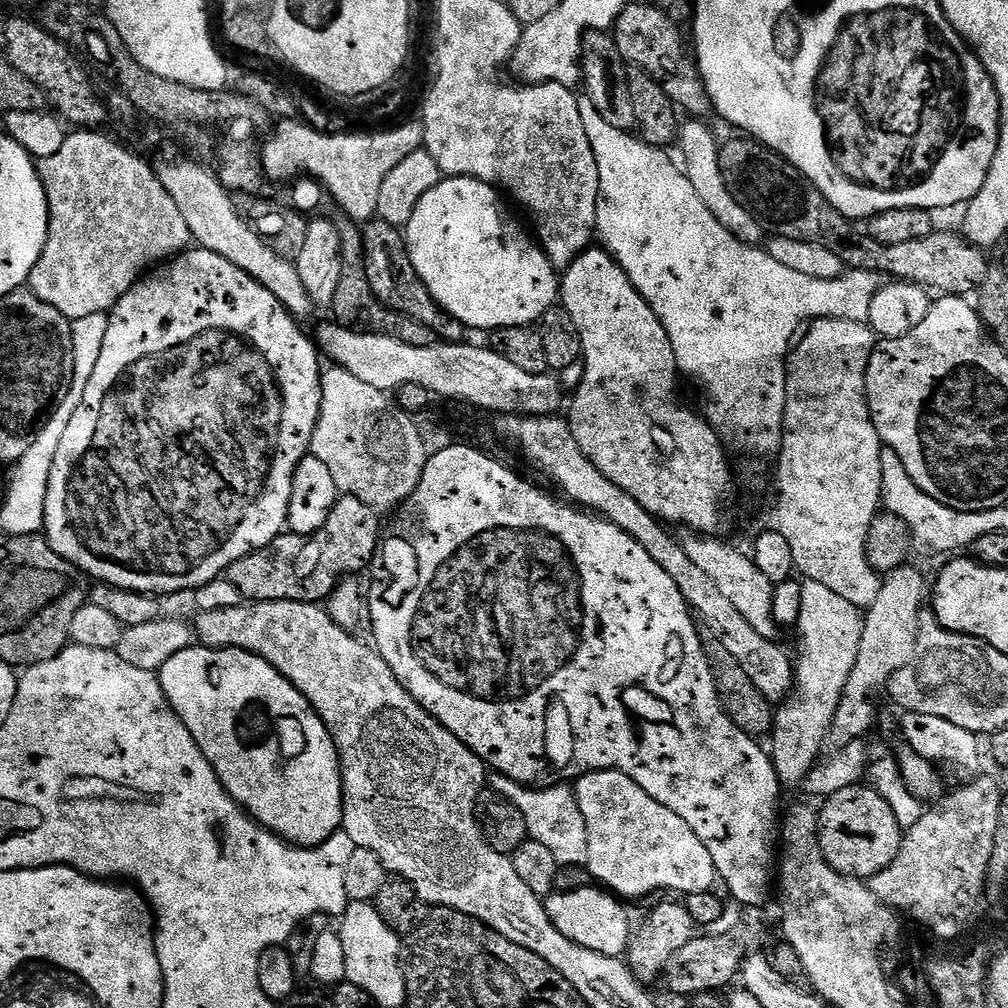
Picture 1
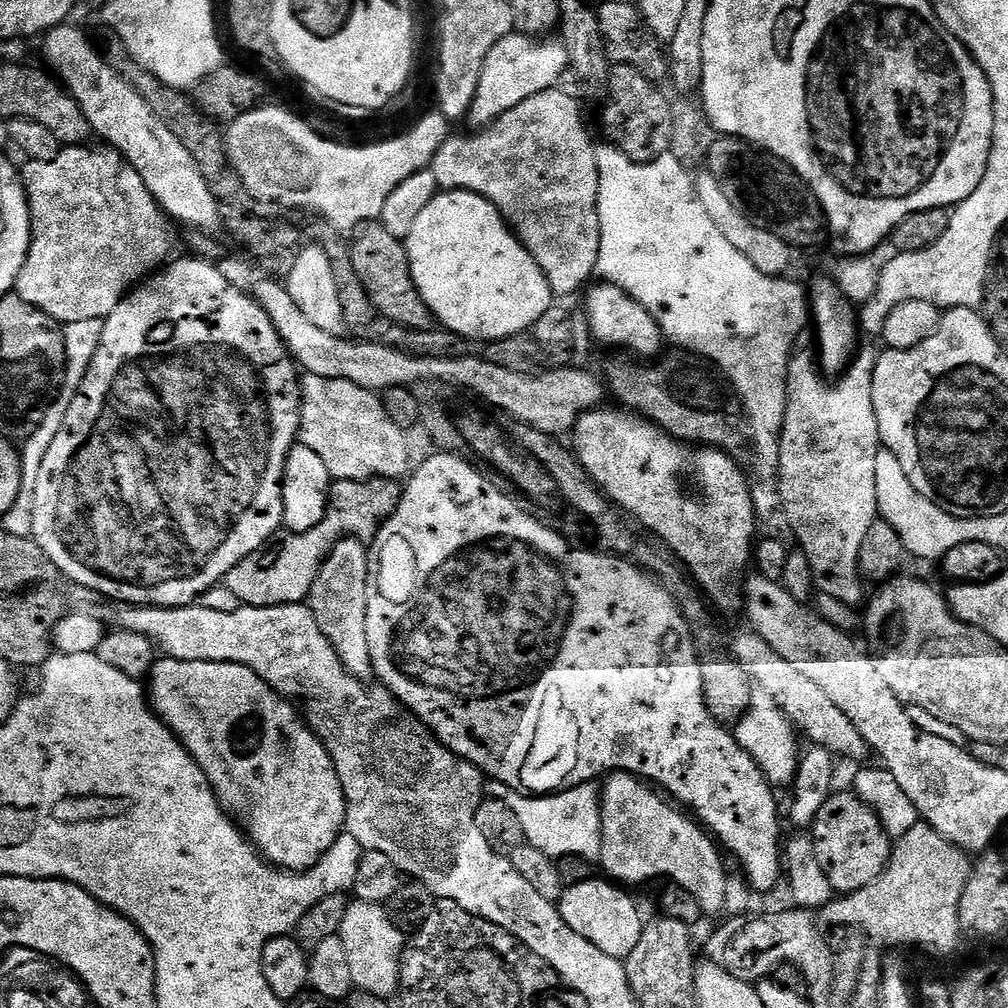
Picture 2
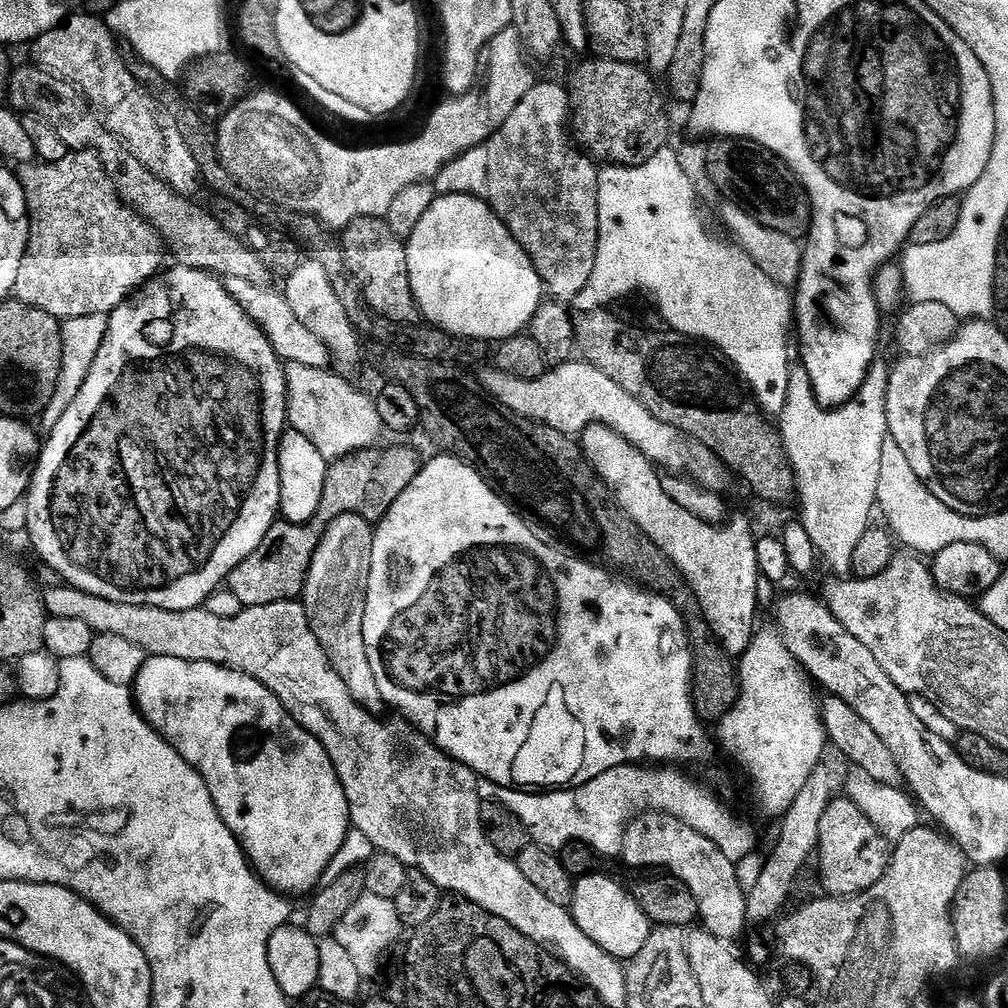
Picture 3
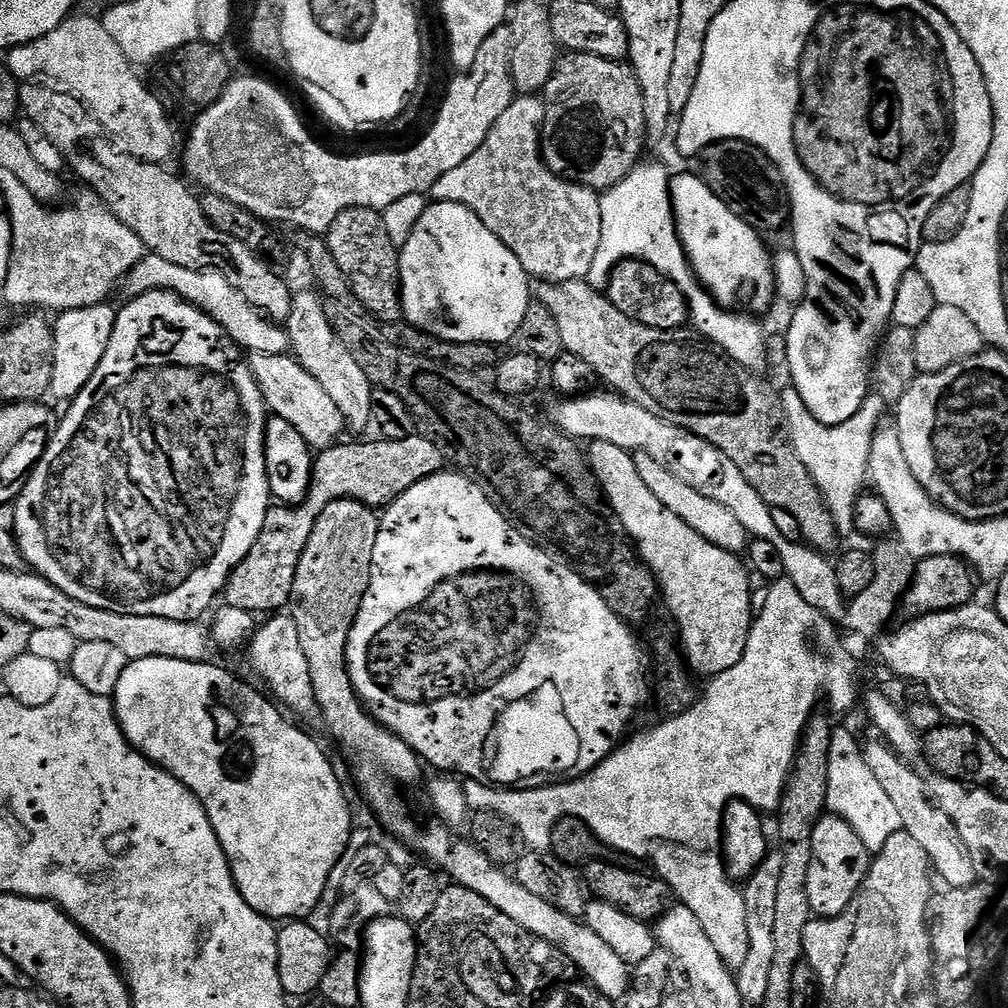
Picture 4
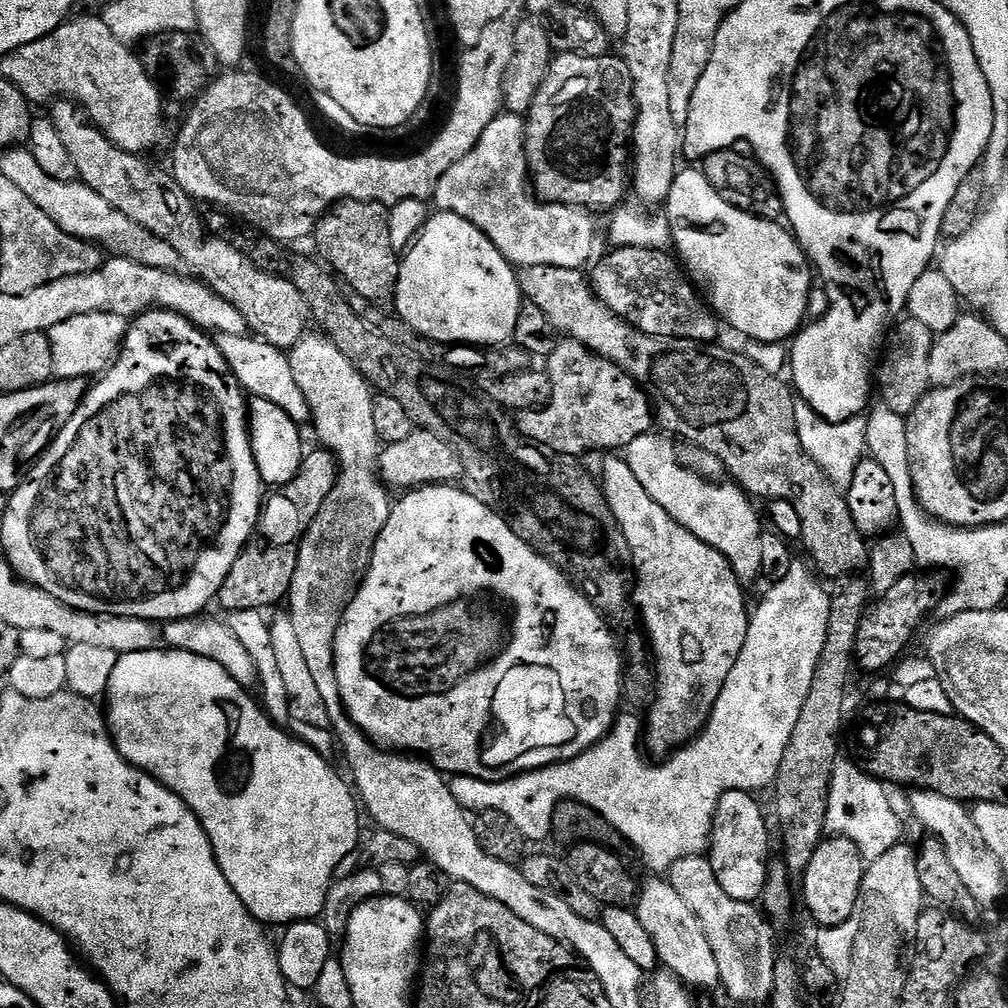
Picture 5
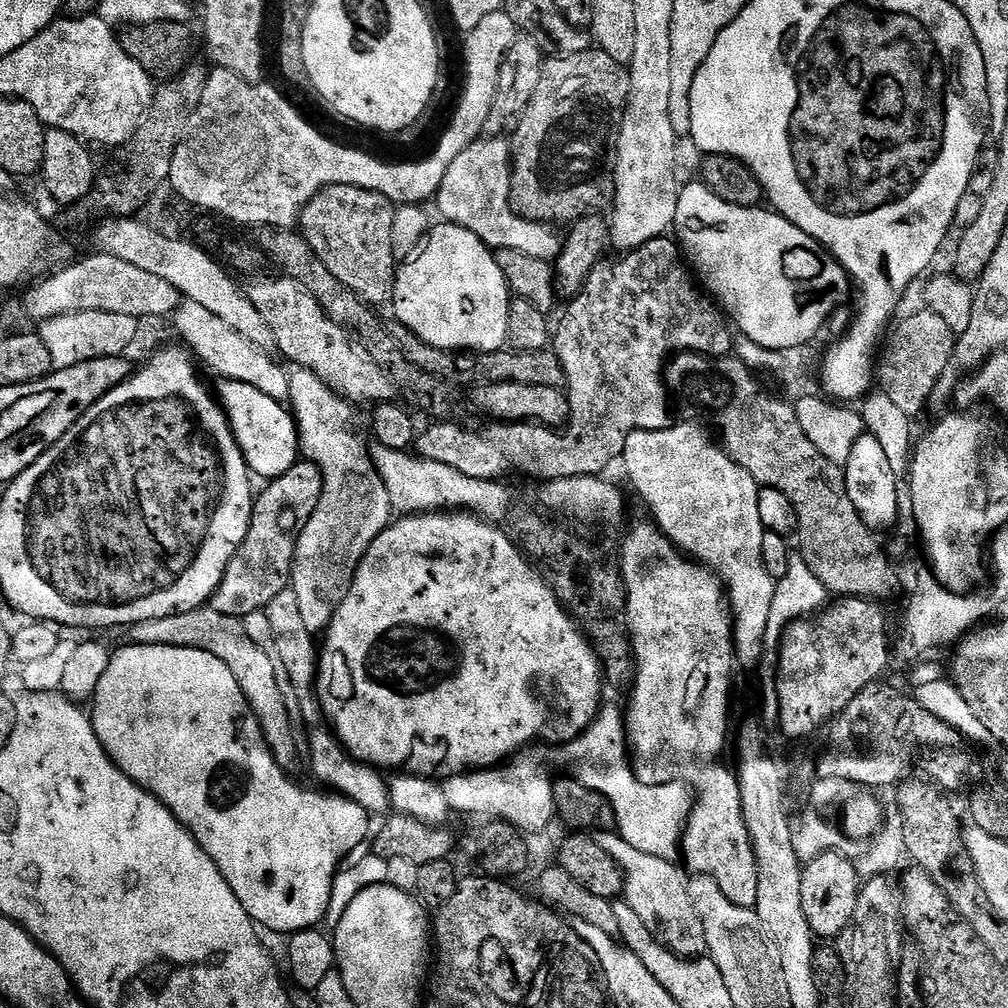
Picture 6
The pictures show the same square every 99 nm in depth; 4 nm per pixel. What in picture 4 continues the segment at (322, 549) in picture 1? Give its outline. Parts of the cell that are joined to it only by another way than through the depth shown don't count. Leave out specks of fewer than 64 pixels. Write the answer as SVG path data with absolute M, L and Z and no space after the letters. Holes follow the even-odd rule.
M419 434L405 440L385 440L375 438L369 444L344 444L337 442L330 448L325 448L315 457L312 465L312 484L308 487L306 498L301 504L295 506L272 506L268 509L268 517L262 526L262 534L258 534L258 542L242 558L238 567L232 569L228 576L227 585L222 593L223 599L230 606L238 606L238 610L246 610L253 614L276 614L289 607L294 590L294 574L298 570L298 562L306 550L306 542L310 542L310 534L314 530L314 522L335 500L357 500L367 504L373 510L383 510L389 504L398 499L403 492L410 490L418 482L422 482L427 476L433 476L435 472L443 472L446 461L442 450L434 446L426 437Z

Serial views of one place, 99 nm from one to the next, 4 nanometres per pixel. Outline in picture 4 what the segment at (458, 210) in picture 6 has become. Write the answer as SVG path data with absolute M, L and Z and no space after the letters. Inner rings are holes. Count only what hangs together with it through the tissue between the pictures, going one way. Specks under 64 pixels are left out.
M532 108L528 112L528 124L524 124L521 128L516 128L512 132L512 140L496 140L490 138L484 143L477 152L470 158L466 158L466 162L462 162L462 166L458 166L454 170L450 170L446 174L442 174L442 178L438 178L438 182L434 182L430 196L436 202L454 202L461 204L470 209L474 214L478 214L478 218L482 218L482 222L486 222L488 229L502 241L502 243L512 251L514 258L518 258L518 262L522 262L522 266L529 274L529 277L535 278L540 282L566 282L567 280L582 280L590 274L590 266L594 266L594 254L598 254L598 242L602 242L602 206L600 205L601 193L596 192L592 188L587 188L581 184L575 184L572 180L563 180L558 174L554 174L546 166L544 156L540 152L540 129L544 123L544 108Z

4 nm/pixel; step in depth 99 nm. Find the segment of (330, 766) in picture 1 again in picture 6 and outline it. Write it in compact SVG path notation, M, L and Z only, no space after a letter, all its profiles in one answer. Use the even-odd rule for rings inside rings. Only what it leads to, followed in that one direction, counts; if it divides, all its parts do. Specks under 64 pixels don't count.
M129 643L127 647L111 653L106 674L102 674L102 682L98 682L98 690L90 704L92 725L106 754L120 767L122 774L126 774L139 788L146 789L151 796L158 798L158 802L162 802L162 806L166 806L170 814L174 814L174 818L182 822L182 826L195 838L198 846L202 846L202 850L206 850L206 854L214 858L214 866L222 870L222 878L226 878L230 890L234 890L238 902L242 902L246 914L250 914L252 921L261 929L269 928L272 932L285 932L285 934L315 929L323 921L328 909L332 880L340 871L341 862L351 849L357 847L356 840L369 839L370 812L357 807L355 802L342 795L333 794L328 790L315 792L312 788L303 788L298 781L288 777L291 775L285 768L278 766L274 754L268 748L264 731L260 728L260 723L254 719L250 705L244 703L242 690L236 686L234 674L230 674L226 662L214 658L214 654L201 648L146 646L134 643Z

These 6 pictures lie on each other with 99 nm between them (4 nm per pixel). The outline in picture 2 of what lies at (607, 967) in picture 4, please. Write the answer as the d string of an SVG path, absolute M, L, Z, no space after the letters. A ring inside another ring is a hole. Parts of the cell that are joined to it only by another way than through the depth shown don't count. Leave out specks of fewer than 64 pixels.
M359 538L339 540L328 552L318 578L306 601L322 634L334 646L344 668L354 678L365 682L373 679L370 642L366 642L366 606L368 605L369 549Z

